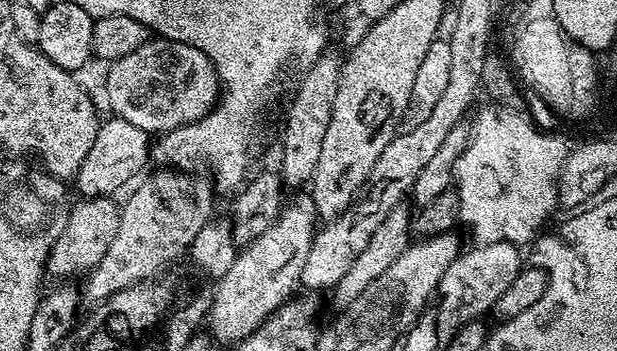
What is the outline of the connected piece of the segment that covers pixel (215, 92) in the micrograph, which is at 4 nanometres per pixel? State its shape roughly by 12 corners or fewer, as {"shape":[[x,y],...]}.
{"shape":[[150,38],[106,70],[111,113],[148,134],[220,99],[208,54]]}

